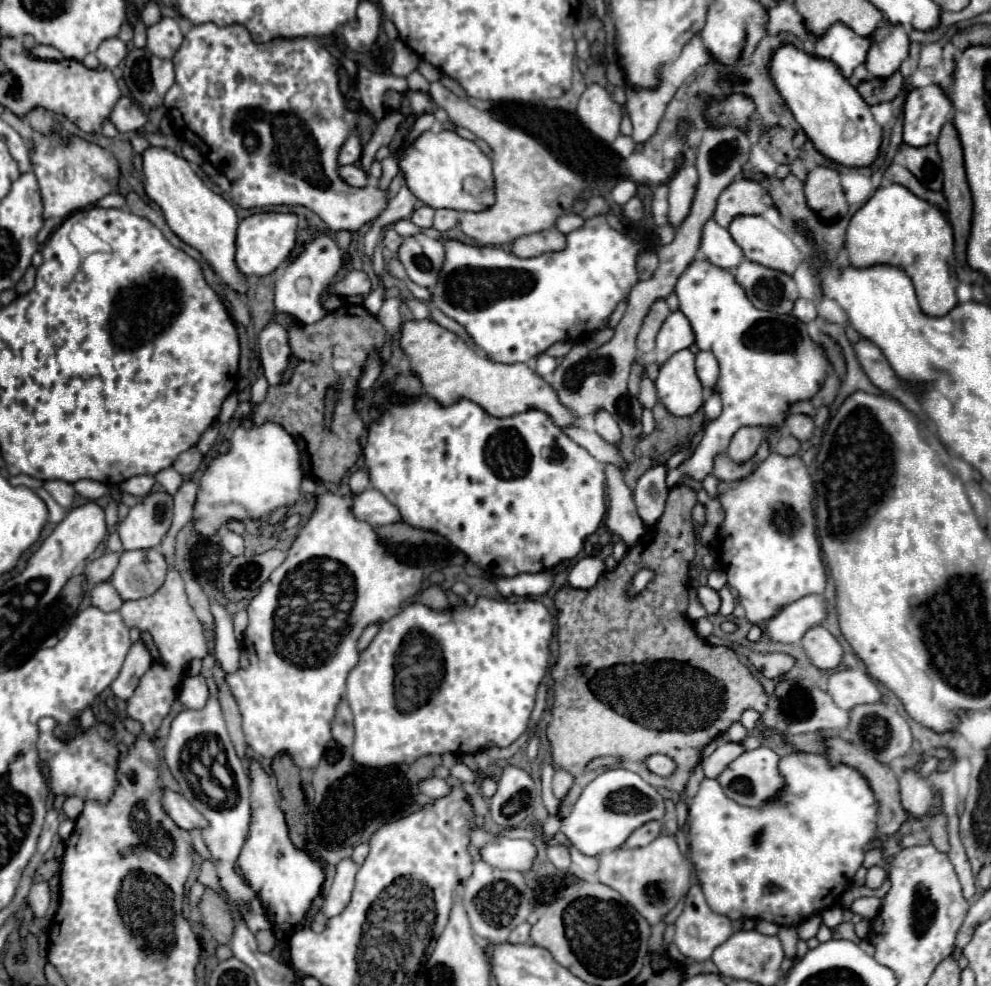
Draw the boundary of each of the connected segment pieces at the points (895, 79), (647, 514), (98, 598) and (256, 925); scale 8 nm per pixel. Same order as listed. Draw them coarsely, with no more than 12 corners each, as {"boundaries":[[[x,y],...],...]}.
{"boundaries":[[[901,72],[871,78],[859,90],[869,106],[893,100],[903,86]],[[665,466],[639,478],[633,500],[641,520],[653,526],[661,518],[669,488]],[[109,582],[89,590],[91,604],[103,612],[119,610],[123,598]],[[247,914],[251,932],[269,930],[271,922],[265,914]]]}

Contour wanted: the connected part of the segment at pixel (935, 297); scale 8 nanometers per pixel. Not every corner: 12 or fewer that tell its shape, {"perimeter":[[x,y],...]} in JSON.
{"perimeter":[[901,184],[853,214],[853,268],[905,270],[927,316],[957,306],[951,224]]}

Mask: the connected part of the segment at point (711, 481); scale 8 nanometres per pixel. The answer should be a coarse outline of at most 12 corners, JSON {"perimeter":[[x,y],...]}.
{"perimeter":[[709,474],[703,480],[703,488],[709,498],[719,496],[719,478]]}

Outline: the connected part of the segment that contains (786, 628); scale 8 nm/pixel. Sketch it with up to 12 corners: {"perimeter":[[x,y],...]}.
{"perimeter":[[819,594],[781,608],[765,622],[771,642],[799,642],[825,620]]}

